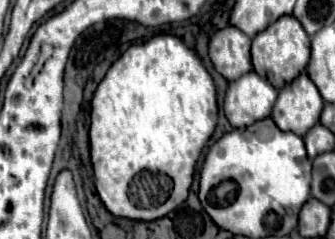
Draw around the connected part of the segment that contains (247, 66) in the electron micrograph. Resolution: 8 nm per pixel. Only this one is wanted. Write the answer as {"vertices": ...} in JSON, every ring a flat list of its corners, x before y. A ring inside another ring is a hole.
{"vertices":[[235,26,217,30,209,42,209,58,223,78,235,80,253,70,251,38]]}

